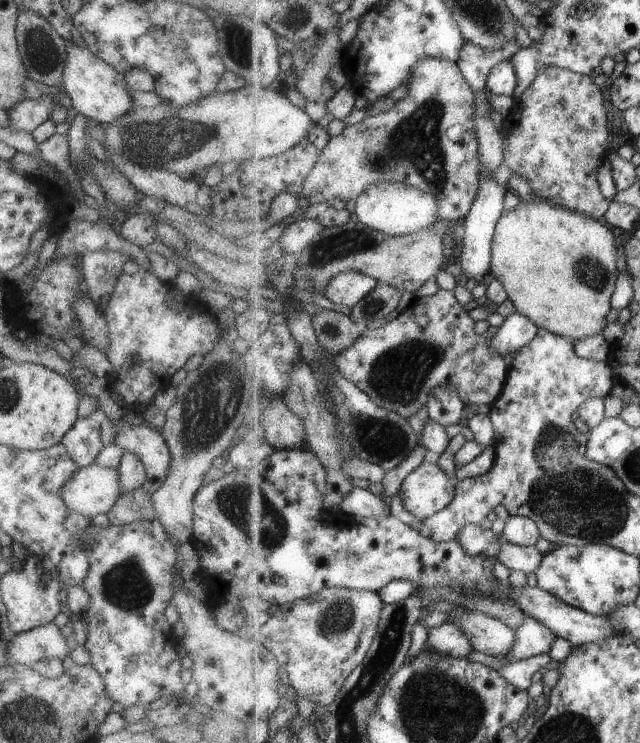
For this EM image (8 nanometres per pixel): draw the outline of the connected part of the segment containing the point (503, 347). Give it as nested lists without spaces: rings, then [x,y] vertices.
[[[516,312],[506,318],[504,324],[492,338],[492,346],[502,356],[515,355],[520,348],[528,346],[538,336],[540,329],[532,318]]]

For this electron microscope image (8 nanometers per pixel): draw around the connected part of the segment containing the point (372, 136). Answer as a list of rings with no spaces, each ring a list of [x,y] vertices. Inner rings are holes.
[[[426,58],[416,66],[414,76],[407,81],[407,87],[406,98],[398,101],[392,109],[376,116],[366,117],[364,122],[349,125],[340,136],[331,139],[323,150],[320,162],[308,176],[302,196],[307,197],[311,204],[331,203],[334,200],[343,200],[347,203],[352,200],[357,201],[372,184],[388,180],[388,182],[406,183],[424,192],[436,194],[442,205],[440,220],[466,220],[471,214],[472,206],[483,184],[484,161],[480,156],[479,132],[476,128],[478,104],[474,86],[470,84],[459,64],[440,58]],[[461,123],[466,124],[473,137],[468,144],[456,142],[448,134],[450,126]]]

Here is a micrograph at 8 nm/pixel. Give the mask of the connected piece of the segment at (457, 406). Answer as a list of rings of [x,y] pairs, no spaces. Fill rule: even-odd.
[[[444,384],[436,388],[429,407],[430,417],[444,426],[452,424],[461,424],[464,417],[464,408],[468,405],[464,398],[460,396],[460,390],[454,388],[452,384]]]

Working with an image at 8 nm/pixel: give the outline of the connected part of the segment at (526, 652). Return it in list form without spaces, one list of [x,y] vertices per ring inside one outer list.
[[[529,616],[524,626],[518,631],[518,640],[516,640],[514,650],[506,658],[499,660],[505,664],[507,661],[517,662],[538,656],[538,654],[549,654],[558,637],[558,634],[552,628],[548,628],[544,622],[540,622],[534,616]]]

